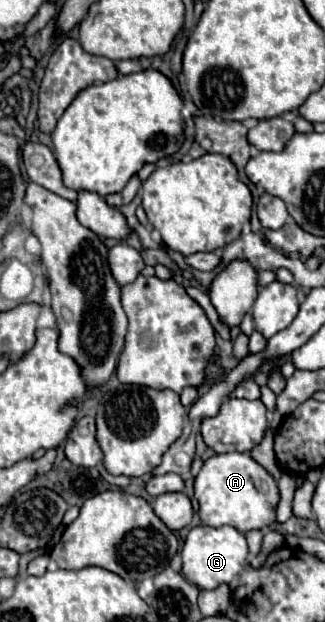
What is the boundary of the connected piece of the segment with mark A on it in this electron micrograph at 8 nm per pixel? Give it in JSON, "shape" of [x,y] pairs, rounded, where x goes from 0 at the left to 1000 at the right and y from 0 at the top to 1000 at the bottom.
{"shape":[[[698,727],[637,736],[600,765],[600,801],[625,842],[655,849],[705,842],[735,855],[828,849],[846,839],[846,817],[858,807],[852,775],[760,727]]]}

